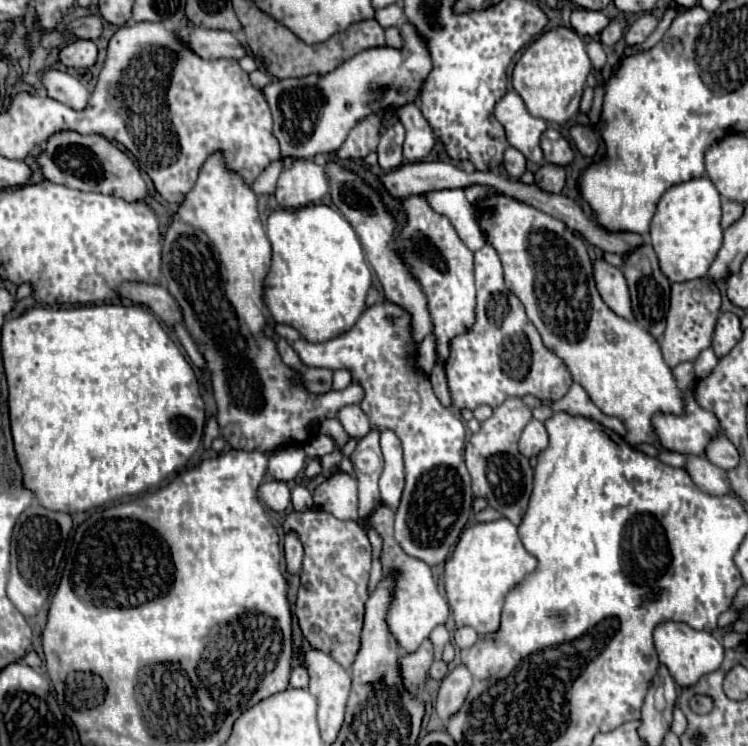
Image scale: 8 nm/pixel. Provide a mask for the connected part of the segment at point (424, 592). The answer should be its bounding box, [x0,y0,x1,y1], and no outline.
[368,505,448,653]

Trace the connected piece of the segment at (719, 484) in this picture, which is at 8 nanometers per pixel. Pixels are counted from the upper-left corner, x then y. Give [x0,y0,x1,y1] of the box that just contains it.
[684,455,730,495]

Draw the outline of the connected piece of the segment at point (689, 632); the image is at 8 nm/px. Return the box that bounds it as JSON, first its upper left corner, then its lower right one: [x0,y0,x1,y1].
[654,621,724,687]

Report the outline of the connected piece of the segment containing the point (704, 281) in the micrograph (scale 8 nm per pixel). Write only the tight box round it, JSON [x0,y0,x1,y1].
[660,277,720,369]

